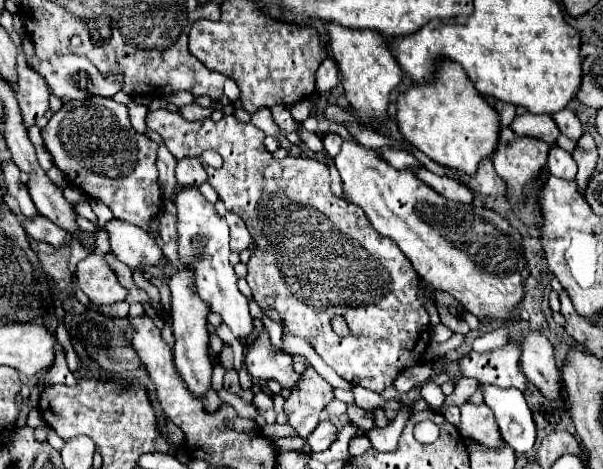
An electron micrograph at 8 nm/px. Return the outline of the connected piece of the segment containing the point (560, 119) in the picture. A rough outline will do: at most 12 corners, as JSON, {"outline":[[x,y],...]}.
{"outline":[[560,110],[552,114],[560,132],[578,142],[584,134],[574,112]]}

